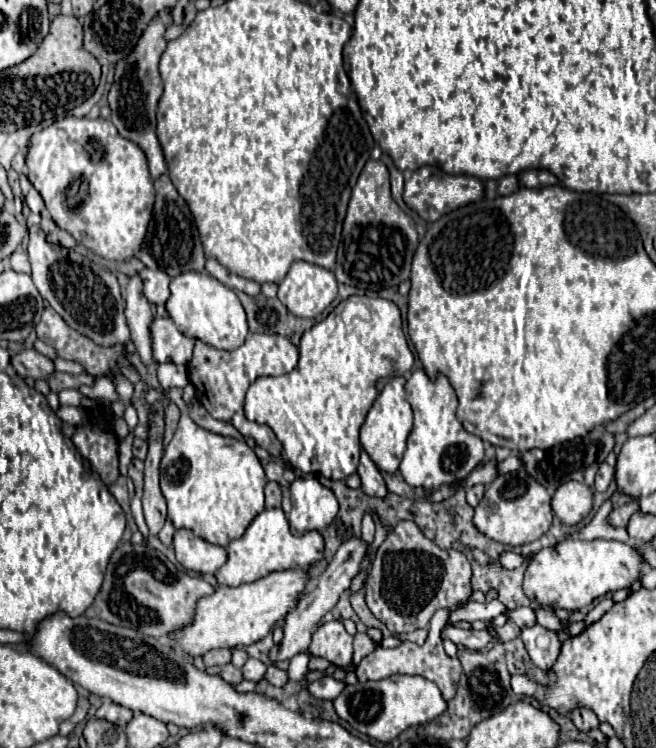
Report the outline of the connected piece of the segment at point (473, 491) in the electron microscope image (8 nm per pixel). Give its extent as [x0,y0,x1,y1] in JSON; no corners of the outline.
[466,484,484,508]

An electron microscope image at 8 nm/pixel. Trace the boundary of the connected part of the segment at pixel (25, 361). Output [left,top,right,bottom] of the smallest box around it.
[10,348,54,380]

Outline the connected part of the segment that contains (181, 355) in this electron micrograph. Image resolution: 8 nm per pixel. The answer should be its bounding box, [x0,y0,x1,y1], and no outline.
[150,318,194,364]

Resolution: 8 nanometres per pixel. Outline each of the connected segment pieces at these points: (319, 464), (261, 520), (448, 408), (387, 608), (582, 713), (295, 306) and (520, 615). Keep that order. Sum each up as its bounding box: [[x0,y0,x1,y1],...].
[[244,295,414,480],[216,508,324,586],[400,370,482,490],[366,522,472,634],[572,708,600,732],[278,260,338,318],[510,607,537,627]]

